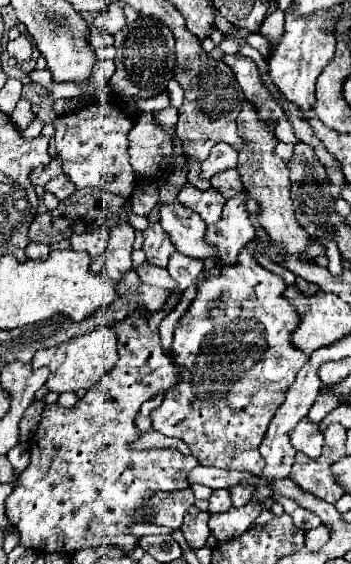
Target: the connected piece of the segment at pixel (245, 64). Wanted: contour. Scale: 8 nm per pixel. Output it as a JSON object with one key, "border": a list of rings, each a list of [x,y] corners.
{"border":[[[230,55],[224,57],[224,61],[232,67],[246,99],[252,99],[260,107],[260,119],[270,119],[270,109],[280,109],[280,105],[268,95],[268,89],[262,85],[256,63],[242,55]]]}

